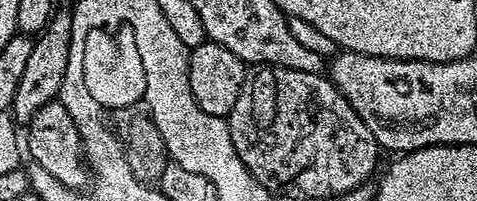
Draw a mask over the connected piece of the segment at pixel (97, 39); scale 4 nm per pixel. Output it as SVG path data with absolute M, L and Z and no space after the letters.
M120 24L120 28L88 28L86 48L78 56L78 74L86 86L86 92L94 102L106 102L108 106L120 106L138 98L148 84L150 60L144 54L144 42L138 42L138 32L132 24Z

